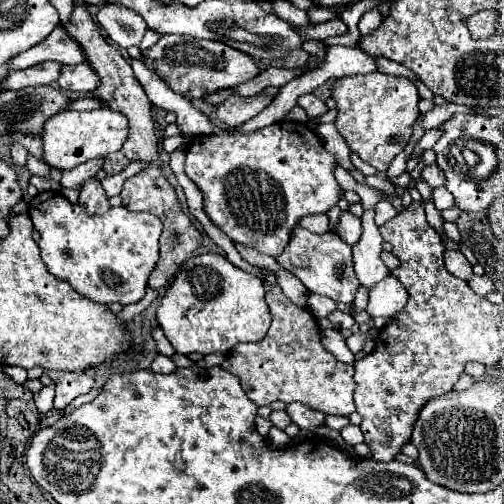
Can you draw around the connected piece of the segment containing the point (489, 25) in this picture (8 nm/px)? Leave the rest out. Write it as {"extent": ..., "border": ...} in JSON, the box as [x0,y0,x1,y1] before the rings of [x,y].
{"extent":[467,12,495,38],"border":[[[479,12],[479,14],[469,16],[469,20],[467,20],[467,28],[471,32],[471,38],[489,36],[489,32],[493,32],[493,24],[495,24],[493,12]]]}

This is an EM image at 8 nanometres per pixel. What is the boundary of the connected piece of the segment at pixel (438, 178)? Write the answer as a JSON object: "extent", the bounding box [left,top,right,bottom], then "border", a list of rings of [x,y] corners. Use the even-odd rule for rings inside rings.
{"extent":[421,164,445,188],"border":[[[437,164],[427,166],[427,168],[421,172],[421,178],[423,178],[431,188],[443,186],[443,182],[445,182],[445,176],[443,176],[443,172],[437,168]]]}

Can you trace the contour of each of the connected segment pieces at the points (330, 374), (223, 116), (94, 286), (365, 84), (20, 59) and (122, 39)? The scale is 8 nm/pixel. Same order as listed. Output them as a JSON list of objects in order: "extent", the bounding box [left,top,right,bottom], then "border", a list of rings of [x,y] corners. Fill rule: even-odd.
[{"extent":[221,270,355,416],"border":[[[263,270],[265,300],[273,316],[271,328],[261,342],[237,344],[221,364],[223,370],[239,376],[247,398],[257,406],[269,406],[275,400],[285,404],[301,402],[323,414],[349,416],[355,412],[353,404],[353,366],[339,362],[321,344],[321,328],[317,318],[307,306],[293,304],[279,288],[277,276],[271,270]]]},{"extent":[191,94,275,126],"border":[[[257,94],[257,96],[231,96],[229,100],[225,100],[223,104],[219,104],[217,108],[207,106],[203,100],[191,100],[203,114],[207,114],[209,118],[219,118],[229,126],[241,126],[243,122],[251,120],[253,116],[257,116],[263,108],[267,108],[273,102],[275,96],[267,96],[267,94]]]},{"extent":[29,192,161,306],"border":[[[39,192],[29,202],[29,216],[33,226],[39,230],[41,240],[37,242],[41,248],[41,258],[47,264],[49,272],[67,280],[77,292],[91,298],[99,304],[119,302],[123,306],[135,304],[145,296],[147,278],[159,260],[159,236],[161,236],[161,220],[149,212],[131,212],[123,206],[111,208],[103,216],[87,214],[79,204],[71,204],[59,192]]]},{"extent":[331,72,419,172],"border":[[[381,72],[339,78],[331,88],[331,96],[337,98],[335,126],[351,152],[371,164],[377,172],[387,172],[391,160],[405,150],[413,134],[413,124],[419,118],[417,88],[407,78],[387,76]]]},{"extent":[7,28,83,70],"border":[[[55,28],[55,32],[51,32],[51,36],[47,36],[47,40],[43,40],[43,44],[37,44],[35,48],[29,48],[17,56],[13,56],[7,66],[11,70],[25,70],[29,66],[41,64],[41,62],[61,62],[61,64],[81,64],[83,62],[83,52],[79,52],[79,44],[75,44],[75,40],[71,40],[71,36],[67,36],[67,32],[63,32],[63,28]]]},{"extent":[97,4,145,46],"border":[[[103,4],[97,12],[97,22],[105,30],[105,34],[119,46],[139,46],[145,34],[145,20],[123,4]]]}]

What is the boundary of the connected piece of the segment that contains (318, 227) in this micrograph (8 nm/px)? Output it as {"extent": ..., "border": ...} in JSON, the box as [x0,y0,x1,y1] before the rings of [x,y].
{"extent":[299,214,329,234],"border":[[[323,214],[323,216],[309,216],[307,220],[301,220],[299,226],[307,228],[311,232],[321,234],[321,232],[327,232],[329,230],[329,218],[327,218],[327,214]]]}

